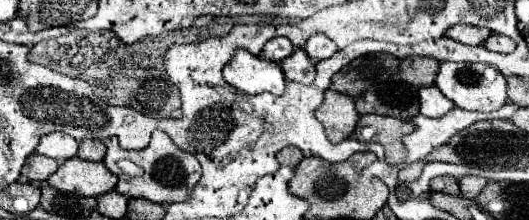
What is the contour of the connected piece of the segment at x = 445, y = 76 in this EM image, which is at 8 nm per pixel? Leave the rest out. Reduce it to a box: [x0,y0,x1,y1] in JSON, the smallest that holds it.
[436,63,506,111]

